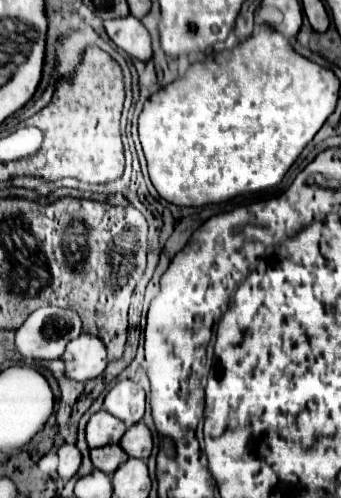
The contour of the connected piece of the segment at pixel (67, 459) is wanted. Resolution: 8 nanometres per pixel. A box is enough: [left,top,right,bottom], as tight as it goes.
[58,444,82,482]

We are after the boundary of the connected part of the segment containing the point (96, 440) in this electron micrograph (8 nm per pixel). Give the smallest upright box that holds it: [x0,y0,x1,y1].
[86,410,126,448]

